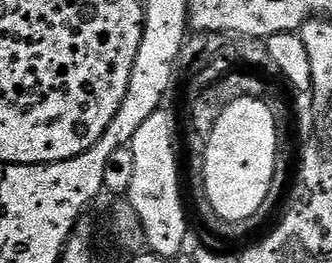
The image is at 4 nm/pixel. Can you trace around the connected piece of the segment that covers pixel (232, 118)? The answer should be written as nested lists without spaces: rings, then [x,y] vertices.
[[[240,98],[223,108],[205,144],[205,195],[223,221],[249,222],[260,212],[273,186],[277,157],[275,116],[264,100]]]

